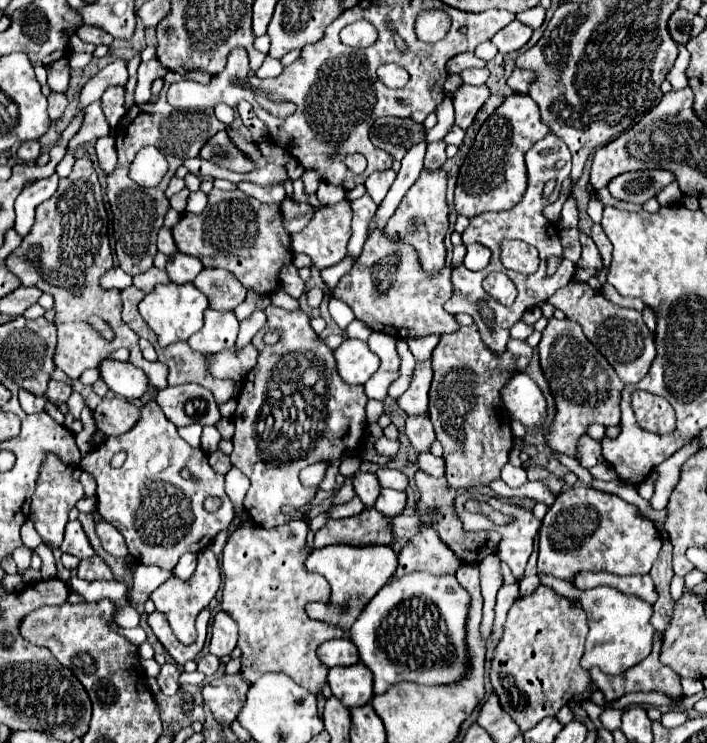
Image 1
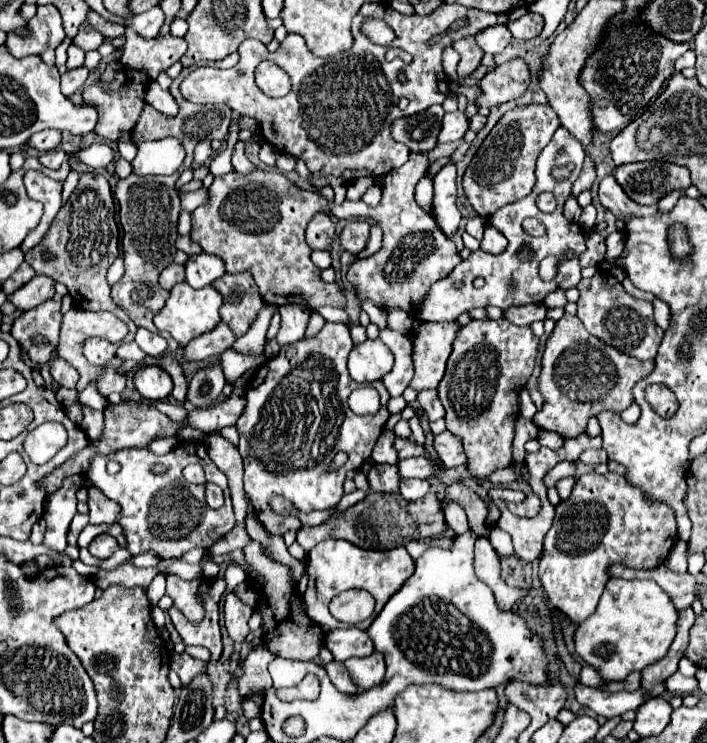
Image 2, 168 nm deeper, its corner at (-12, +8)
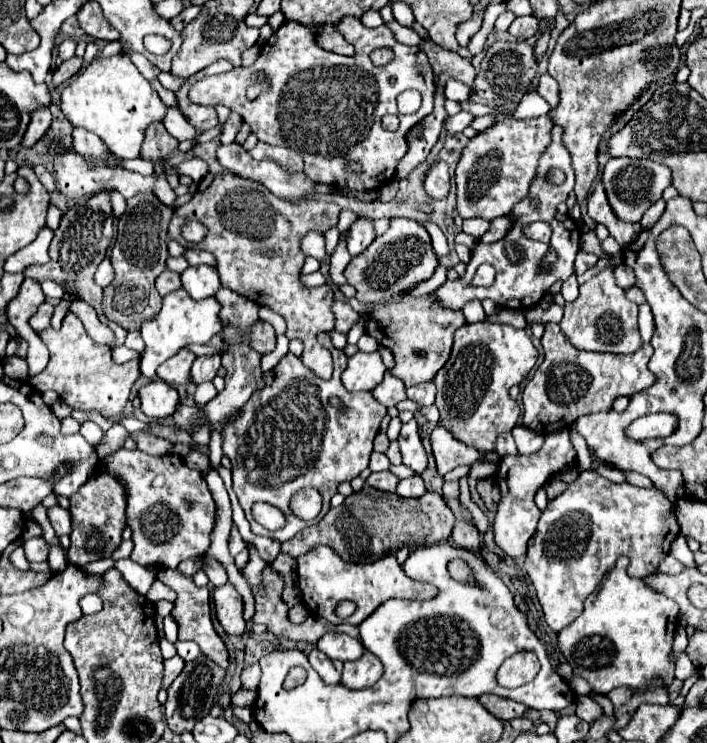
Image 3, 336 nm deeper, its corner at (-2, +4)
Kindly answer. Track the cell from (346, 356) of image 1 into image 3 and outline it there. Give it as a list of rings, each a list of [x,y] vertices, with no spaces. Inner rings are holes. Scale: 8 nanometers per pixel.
[[[358,351],[348,359],[348,367],[342,373],[342,383],[348,391],[372,391],[384,377],[386,365],[378,351],[362,353]]]

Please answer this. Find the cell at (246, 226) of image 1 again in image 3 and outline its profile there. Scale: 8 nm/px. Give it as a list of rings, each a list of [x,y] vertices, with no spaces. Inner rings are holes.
[[[208,173],[200,181],[194,197],[174,211],[168,235],[182,247],[198,247],[210,251],[216,257],[216,269],[220,273],[222,285],[282,315],[288,323],[286,337],[298,337],[304,341],[304,365],[310,367],[318,377],[330,379],[332,355],[316,341],[316,335],[334,327],[334,291],[330,289],[330,285],[306,287],[300,281],[300,271],[304,265],[300,239],[308,231],[326,233],[328,227],[338,223],[338,213],[340,207],[336,203],[314,199],[298,201],[298,205],[294,205],[290,201],[274,197],[264,185],[258,185],[256,181],[242,181],[232,173]],[[188,221],[200,221],[208,229],[206,237],[196,245],[186,241],[180,233]]]

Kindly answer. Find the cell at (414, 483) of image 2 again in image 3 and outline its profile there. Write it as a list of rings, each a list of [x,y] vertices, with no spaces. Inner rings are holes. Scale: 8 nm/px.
[[[414,475],[414,477],[408,477],[408,479],[402,479],[396,487],[396,493],[400,497],[422,497],[426,493],[426,487],[424,487],[424,481],[420,475]]]

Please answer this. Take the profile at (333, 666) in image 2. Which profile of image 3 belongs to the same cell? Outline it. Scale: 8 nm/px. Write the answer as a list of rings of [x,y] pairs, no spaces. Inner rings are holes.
[[[316,647],[310,651],[308,655],[310,665],[314,667],[314,671],[322,677],[322,681],[326,685],[338,685],[340,683],[340,673],[342,673],[342,663],[340,661],[332,661],[328,659],[322,651],[318,651]]]

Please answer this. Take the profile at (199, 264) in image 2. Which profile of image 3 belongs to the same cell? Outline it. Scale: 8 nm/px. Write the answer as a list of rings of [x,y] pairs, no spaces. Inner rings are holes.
[[[196,265],[196,267],[188,267],[182,273],[182,287],[188,291],[192,299],[206,299],[206,297],[214,297],[222,285],[216,267]]]

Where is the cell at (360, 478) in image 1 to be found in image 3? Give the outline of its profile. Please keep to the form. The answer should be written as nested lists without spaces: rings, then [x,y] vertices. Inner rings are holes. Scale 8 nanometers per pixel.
[[[380,471],[380,473],[370,473],[366,483],[380,491],[394,491],[398,485],[398,477],[392,475],[390,471]]]

